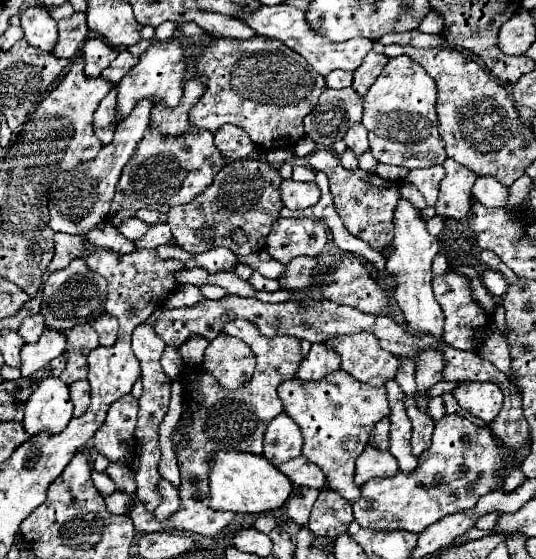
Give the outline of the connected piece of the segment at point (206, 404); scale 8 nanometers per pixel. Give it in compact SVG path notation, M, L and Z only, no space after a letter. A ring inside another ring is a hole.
M245 319L231 321L223 325L223 333L243 339L249 345L256 357L255 375L237 391L227 391L217 383L213 375L209 375L203 365L187 369L191 365L185 365L181 371L183 377L183 411L189 411L193 415L193 421L183 427L183 421L177 423L173 431L173 443L179 443L177 447L177 459L179 459L179 471L181 471L181 485L179 485L179 497L181 505L171 515L167 523L159 523L151 511L145 509L145 503L137 499L129 511L129 517L133 519L133 525L141 533L151 531L189 531L199 535L215 535L225 525L231 523L235 513L231 511L213 511L209 509L209 455L215 451L249 451L249 453L263 453L263 435L273 417L277 417L283 411L283 403L277 395L277 387L293 379L297 373L297 367L303 359L301 355L301 341L295 337L273 337L267 339L259 333L259 329L253 323L247 323ZM197 373L197 383L189 383L185 375Z

